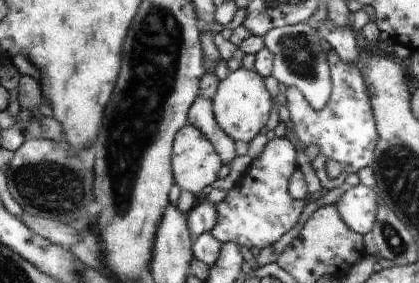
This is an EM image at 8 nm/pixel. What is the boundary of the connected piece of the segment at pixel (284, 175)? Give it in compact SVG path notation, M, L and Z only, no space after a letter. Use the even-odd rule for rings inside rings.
M285 136L269 140L263 153L251 161L239 185L227 190L227 197L216 206L218 225L210 231L211 235L221 244L233 241L241 247L262 250L291 231L299 223L307 203L307 200L295 200L289 195L289 180L298 168L296 157L295 146Z

